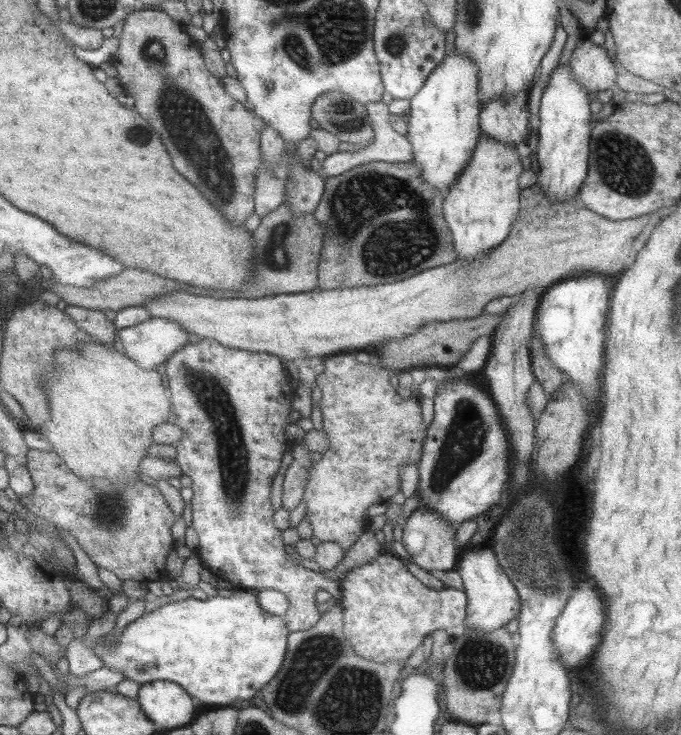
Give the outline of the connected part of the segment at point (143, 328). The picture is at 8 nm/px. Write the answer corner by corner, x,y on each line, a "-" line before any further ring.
152,316
136,326
119,329
124,354
148,370
158,369
159,364
186,346
188,333
179,322

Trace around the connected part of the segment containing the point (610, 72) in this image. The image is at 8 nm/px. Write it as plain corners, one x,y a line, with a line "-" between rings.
588,37
573,51
569,66
574,78
590,92
617,87
614,62
604,47
596,45

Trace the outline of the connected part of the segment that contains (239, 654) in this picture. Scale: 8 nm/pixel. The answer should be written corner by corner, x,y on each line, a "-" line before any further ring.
240,589
242,593
237,592
230,597
214,596
208,600
198,600
196,598
182,599
175,602
170,602
160,606
157,609
151,610
148,613
136,613
133,621
123,628
123,631
115,638
113,649
108,649
107,646
100,641
91,644
91,649
98,655
98,660
103,662
104,667
108,667
114,672
119,672
125,676
126,680
133,680
144,685
147,682
155,680
165,680
176,682
183,690
186,690
192,698
197,698
200,704
216,705
222,707
233,706
241,700
251,700
257,691
262,690
268,684
268,681
279,671
280,665
284,660
284,655
288,646
289,630
283,617
266,612
259,603
258,597
254,594
249,594
246,589

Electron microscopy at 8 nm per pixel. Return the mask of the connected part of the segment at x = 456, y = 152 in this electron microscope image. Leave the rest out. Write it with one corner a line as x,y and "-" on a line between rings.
458,51
445,55
440,65
411,98
408,134
413,148
413,162
421,177
446,194
468,164
478,139
483,135
479,116
483,108
478,69
473,58

